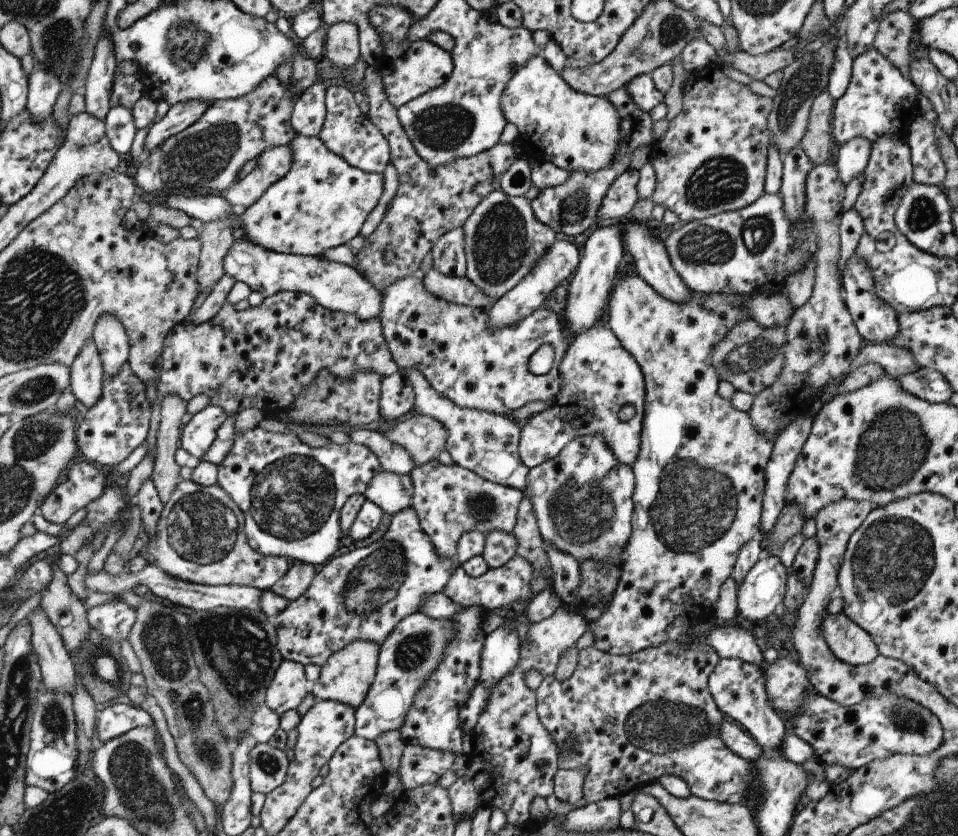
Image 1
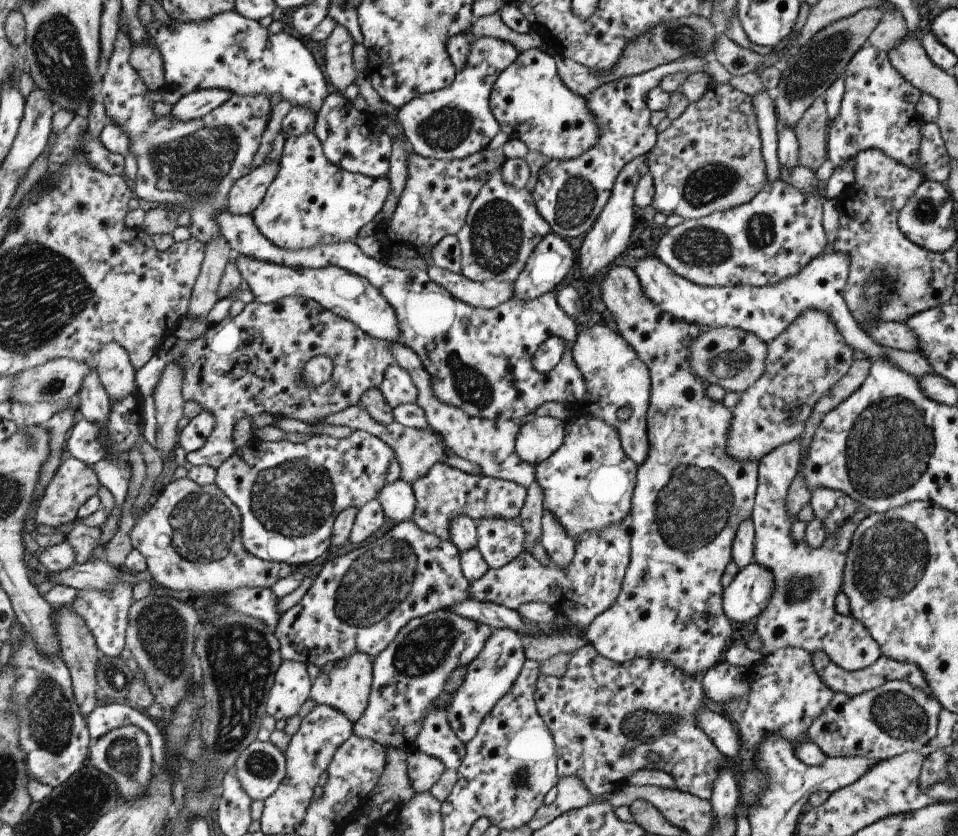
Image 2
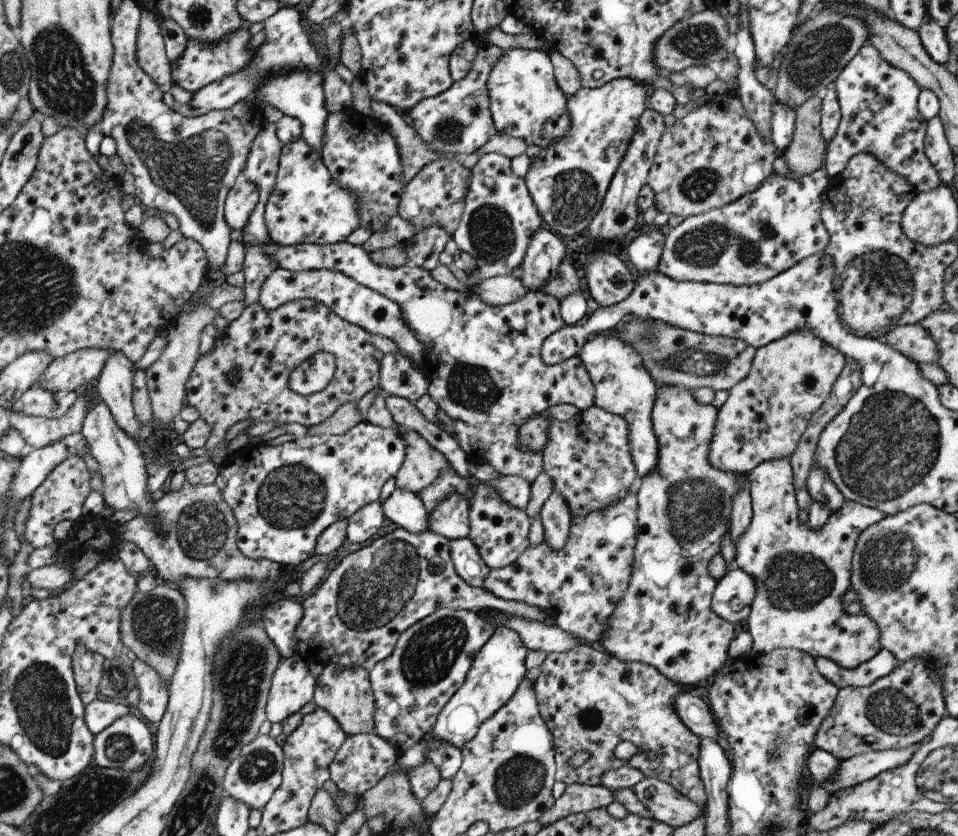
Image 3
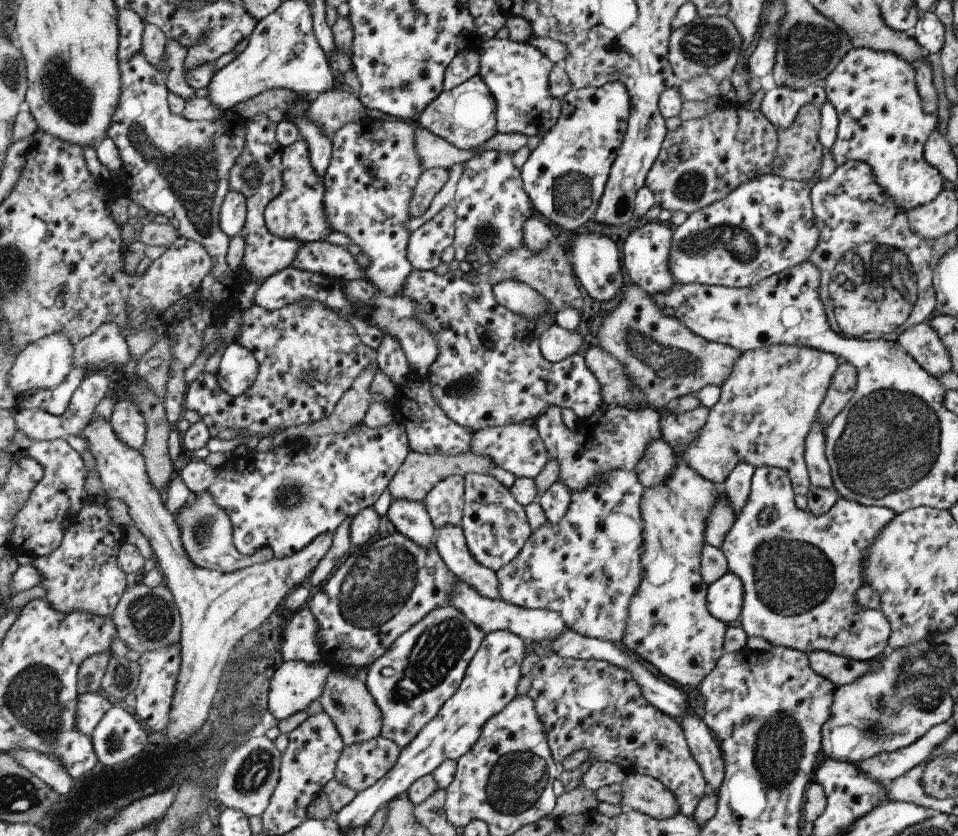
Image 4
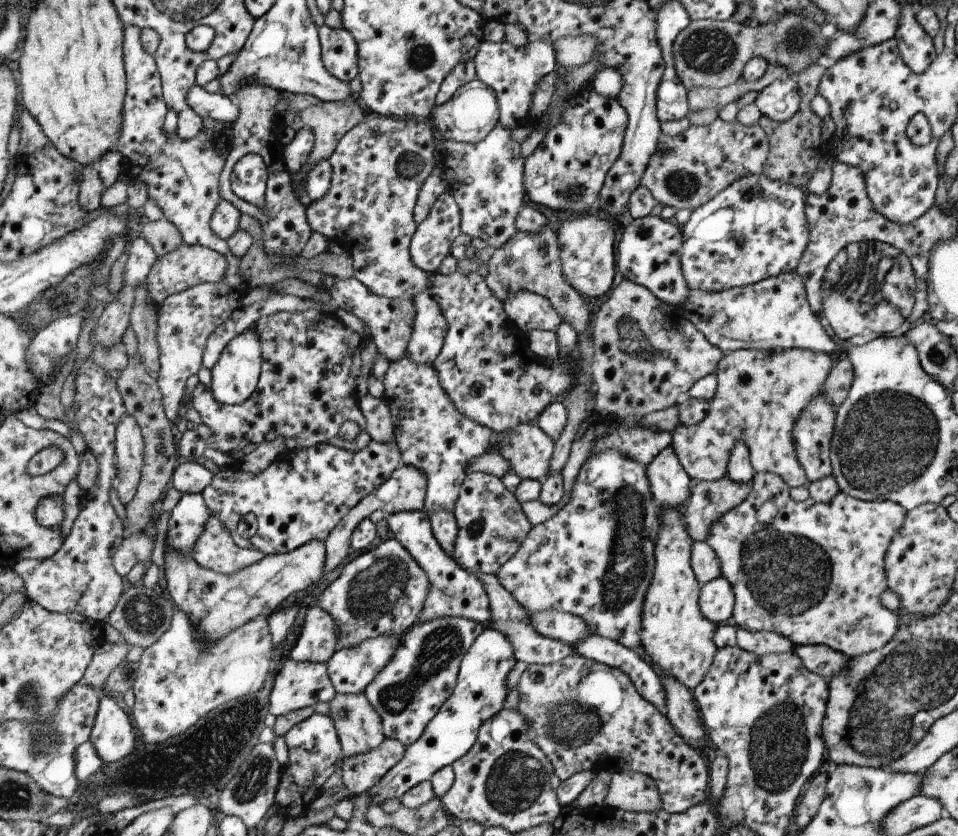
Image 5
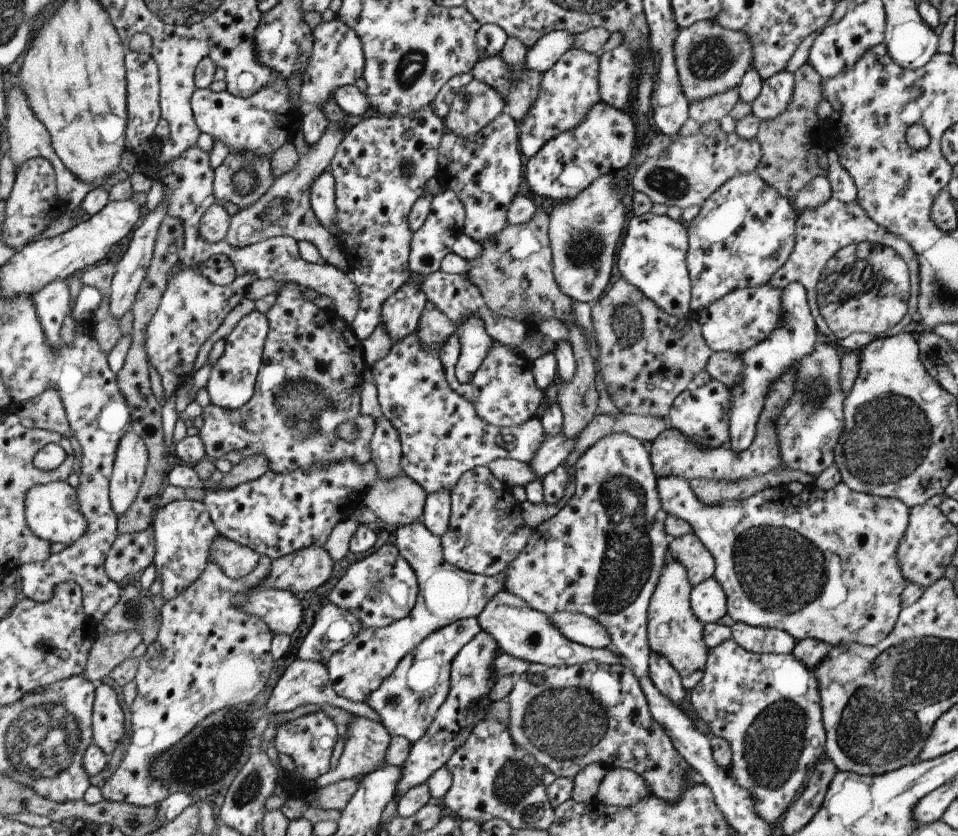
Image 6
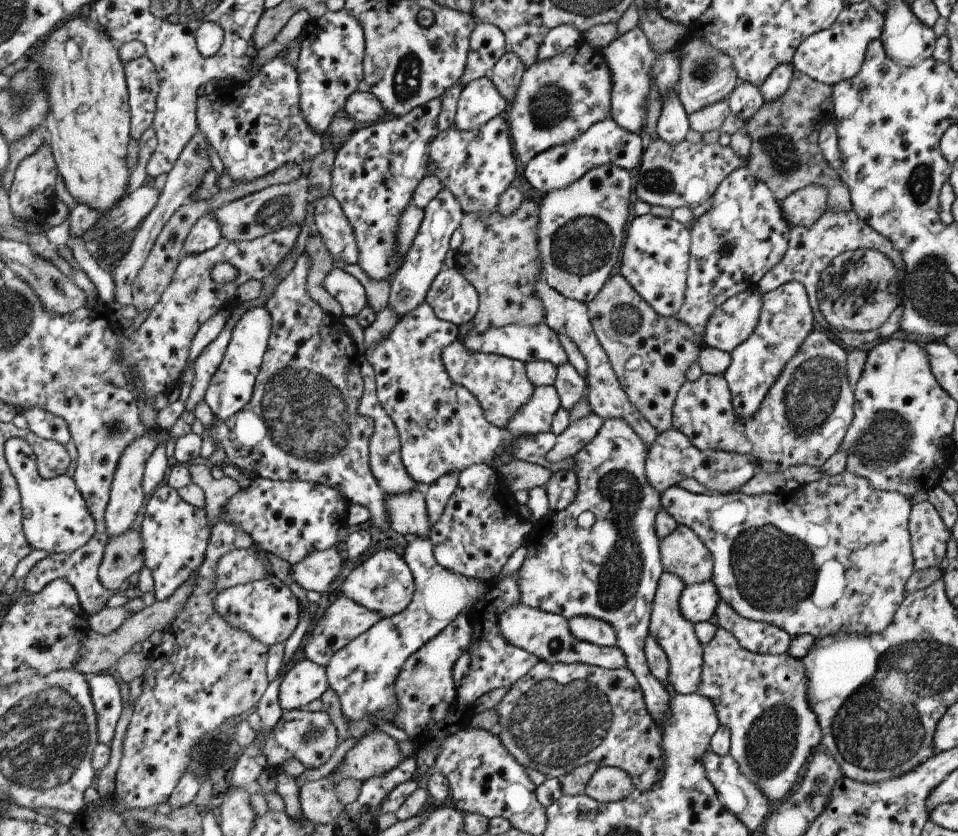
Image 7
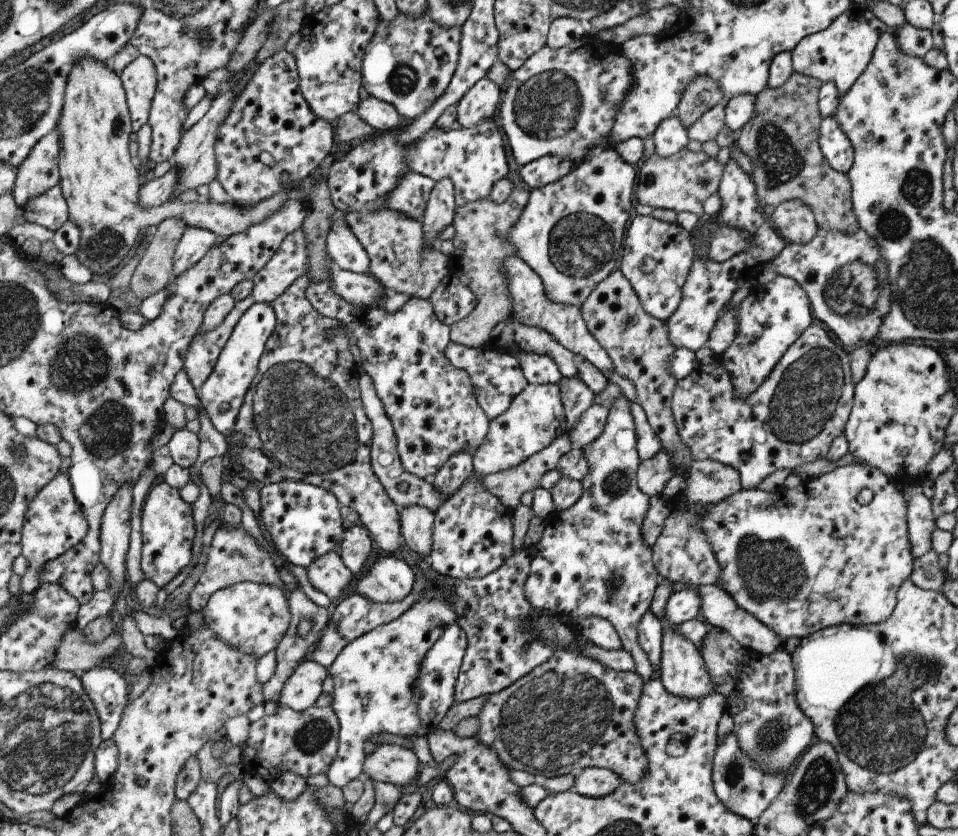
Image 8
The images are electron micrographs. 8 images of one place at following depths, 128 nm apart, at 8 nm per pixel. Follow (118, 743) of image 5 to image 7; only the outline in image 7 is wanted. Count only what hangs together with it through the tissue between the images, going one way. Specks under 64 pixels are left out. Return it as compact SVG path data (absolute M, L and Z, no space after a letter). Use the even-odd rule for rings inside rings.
M96 674L87 678L96 716L96 737L99 743L109 745L113 738L115 723L123 708L119 686L110 675Z

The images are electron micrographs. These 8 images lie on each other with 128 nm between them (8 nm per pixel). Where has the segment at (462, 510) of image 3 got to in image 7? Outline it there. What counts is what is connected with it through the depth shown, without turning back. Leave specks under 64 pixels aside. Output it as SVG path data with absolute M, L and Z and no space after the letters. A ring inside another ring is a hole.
M423 301L411 312L404 314L382 341L363 352L363 359L374 370L376 395L381 408L393 421L400 442L400 457L407 474L423 488L435 482L443 475L458 473L464 468L476 464L492 466L492 461L501 452L510 453L513 459L525 460L531 464L549 469L552 473L557 470L573 471L574 459L565 458L559 462L547 462L545 453L553 448L555 435L549 431L538 432L537 435L523 435L508 443L512 436L503 427L496 427L485 420L477 399L461 385L456 385L446 373L440 354L442 348L457 340L458 328L450 322L438 319L432 308Z

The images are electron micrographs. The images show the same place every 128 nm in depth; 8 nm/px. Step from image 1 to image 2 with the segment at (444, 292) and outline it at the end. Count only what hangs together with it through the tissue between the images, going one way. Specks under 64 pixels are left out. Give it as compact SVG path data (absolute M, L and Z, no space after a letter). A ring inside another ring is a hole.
M430 263L426 273L429 280L464 303L490 309L512 298L512 283L474 282L461 273L455 274Z

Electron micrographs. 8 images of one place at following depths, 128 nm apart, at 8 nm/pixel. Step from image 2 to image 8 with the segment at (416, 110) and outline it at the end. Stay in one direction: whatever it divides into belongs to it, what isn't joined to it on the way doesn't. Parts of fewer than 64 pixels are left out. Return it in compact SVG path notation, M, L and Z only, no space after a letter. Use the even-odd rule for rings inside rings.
M486 76L480 78L456 102L456 125L463 128L475 126L479 121L489 118L497 108L501 90Z

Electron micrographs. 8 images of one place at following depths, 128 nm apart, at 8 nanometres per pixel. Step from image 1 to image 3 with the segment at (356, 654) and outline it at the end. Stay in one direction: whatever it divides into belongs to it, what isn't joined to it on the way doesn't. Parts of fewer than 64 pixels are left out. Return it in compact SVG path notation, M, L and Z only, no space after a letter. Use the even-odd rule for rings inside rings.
M337 663L322 664L320 675L316 678L315 690L310 700L317 707L326 710L343 729L346 736L357 733L371 733L375 708L368 679L368 671L363 667L339 667Z

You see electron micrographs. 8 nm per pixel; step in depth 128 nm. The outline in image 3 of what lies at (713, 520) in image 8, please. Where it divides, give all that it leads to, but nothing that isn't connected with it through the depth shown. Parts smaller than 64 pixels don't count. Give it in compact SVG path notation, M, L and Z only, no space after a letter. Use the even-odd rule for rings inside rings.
M615 332L596 334L591 340L586 340L583 346L576 352L576 356L582 362L592 382L594 390L593 406L603 408L605 412L623 417L628 426L628 443L630 455L634 464L636 475L640 478L653 470L658 459L658 440L652 431L650 412L656 397L656 387L650 372L644 369L641 357L630 344L624 343ZM788 458L767 459L746 474L749 483L752 517L743 536L734 544L733 566L753 577L756 593L746 618L747 630L752 638L754 653L768 653L785 647L797 649L811 658L823 657L832 660L841 668L852 669L880 651L878 628L867 615L848 615L841 606L841 597L850 588L851 559L859 533L880 521L884 515L880 510L845 501L831 513L819 530L811 530L806 524L797 522L797 494L792 480L792 468Z

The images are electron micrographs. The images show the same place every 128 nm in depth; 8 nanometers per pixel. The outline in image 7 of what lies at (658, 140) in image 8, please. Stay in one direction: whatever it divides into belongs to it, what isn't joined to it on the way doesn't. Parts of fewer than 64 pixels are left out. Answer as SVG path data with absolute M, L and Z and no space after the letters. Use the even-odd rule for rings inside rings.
M671 90L662 100L654 132L659 139L675 144L685 138L688 128L688 116L679 102L676 91Z

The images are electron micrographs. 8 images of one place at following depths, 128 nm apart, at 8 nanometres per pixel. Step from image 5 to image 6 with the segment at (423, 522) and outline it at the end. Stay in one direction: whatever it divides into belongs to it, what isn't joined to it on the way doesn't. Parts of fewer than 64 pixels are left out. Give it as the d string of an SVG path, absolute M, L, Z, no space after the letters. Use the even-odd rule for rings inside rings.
M421 520L396 527L393 535L396 537L396 549L415 573L417 596L407 617L386 627L357 631L324 664L328 679L339 698L353 702L364 702L364 698L391 674L399 660L431 632L459 619L476 618L491 597L504 586L506 574L503 570L491 576L483 576L466 573L445 563L440 538L431 534Z

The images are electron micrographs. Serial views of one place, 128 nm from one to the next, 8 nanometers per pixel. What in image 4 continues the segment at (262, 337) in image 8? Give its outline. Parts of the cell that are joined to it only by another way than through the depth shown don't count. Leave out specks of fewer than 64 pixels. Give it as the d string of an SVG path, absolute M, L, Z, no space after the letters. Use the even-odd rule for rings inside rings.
M233 342L224 348L215 372L216 381L229 396L237 396L254 381L257 363L253 355Z

